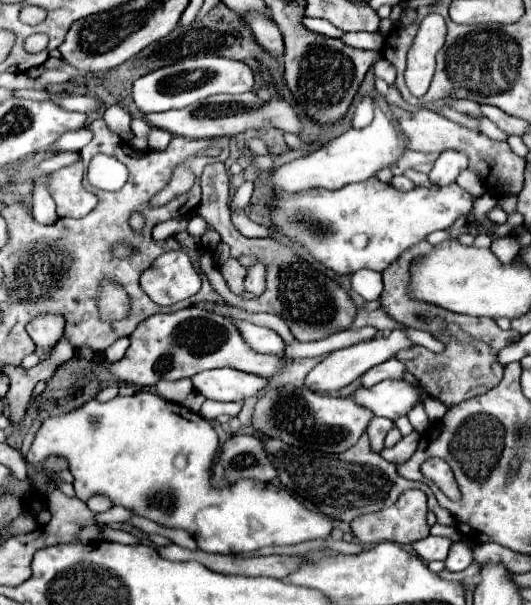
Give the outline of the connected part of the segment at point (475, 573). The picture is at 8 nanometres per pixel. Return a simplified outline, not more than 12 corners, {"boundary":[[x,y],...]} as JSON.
{"boundary":[[473,563],[465,570],[455,573],[446,569],[439,574],[452,581],[467,584],[480,578],[481,566]]}

